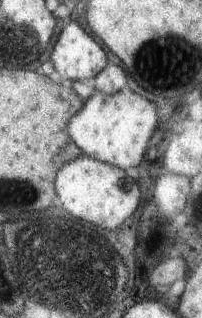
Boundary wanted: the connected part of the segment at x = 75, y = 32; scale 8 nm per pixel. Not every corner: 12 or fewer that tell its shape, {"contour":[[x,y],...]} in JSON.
{"contour":[[74,21],[49,57],[62,79],[93,78],[109,64]]}

